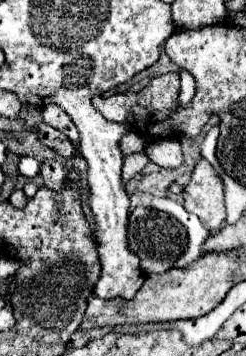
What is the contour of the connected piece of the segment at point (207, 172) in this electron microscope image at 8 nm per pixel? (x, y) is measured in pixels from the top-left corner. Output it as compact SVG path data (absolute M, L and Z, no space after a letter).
M206 159L196 161L192 179L184 189L184 207L198 215L210 231L216 231L226 219L224 183Z

